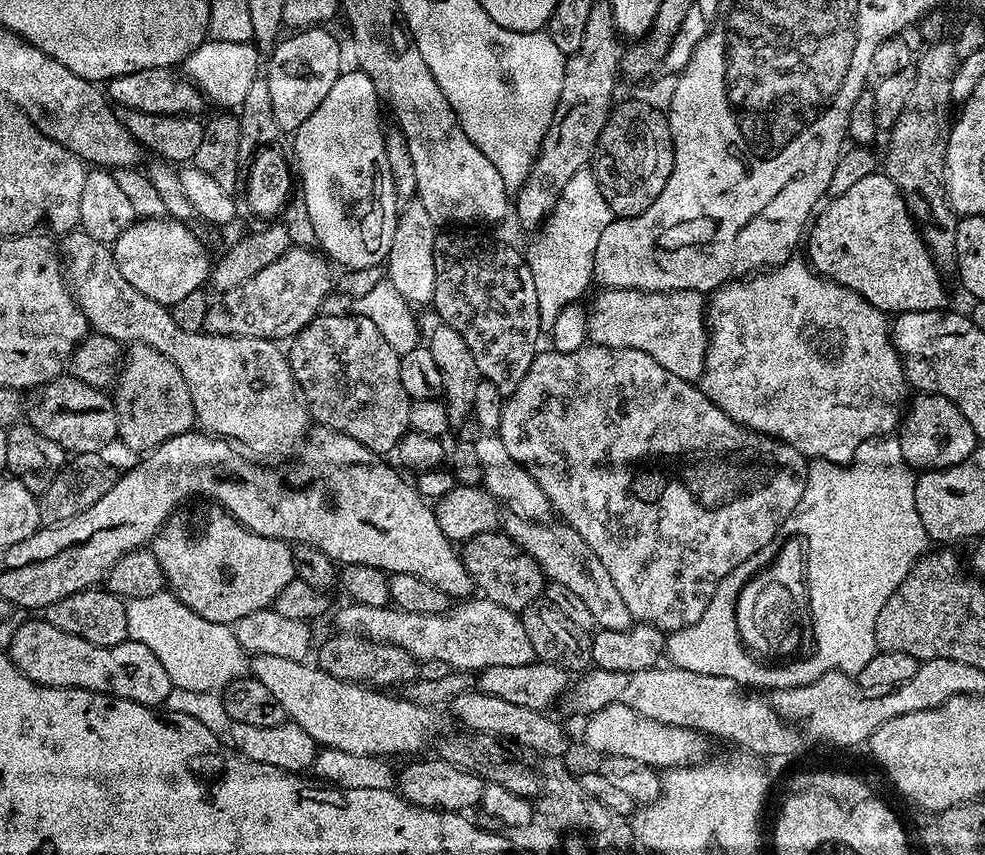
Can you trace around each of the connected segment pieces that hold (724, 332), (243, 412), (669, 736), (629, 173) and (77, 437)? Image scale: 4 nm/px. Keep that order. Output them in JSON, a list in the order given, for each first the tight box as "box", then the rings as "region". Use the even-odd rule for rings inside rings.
[{"box":[698,258,906,458],"region":[[[793,258],[777,268],[761,270],[747,278],[731,280],[728,284],[711,293],[706,300],[706,319],[708,322],[708,349],[704,372],[700,375],[698,386],[736,424],[752,432],[761,432],[763,436],[772,436],[776,440],[794,446],[806,458],[824,458],[835,448],[855,449],[856,445],[875,440],[897,431],[902,420],[902,405],[905,403],[906,381],[904,379],[904,363],[892,345],[890,320],[885,313],[880,312],[866,298],[862,298],[854,290],[836,284],[833,280],[825,280],[812,269],[811,264],[804,258]]]},{"box":[58,230,310,460],"region":[[[73,230],[63,240],[64,245],[59,245],[58,252],[62,257],[64,275],[72,297],[88,319],[89,329],[121,342],[145,344],[166,357],[173,369],[186,378],[196,411],[196,424],[203,431],[243,446],[256,458],[269,456],[276,460],[279,456],[290,455],[292,451],[293,455],[303,445],[310,431],[308,405],[304,403],[300,386],[290,370],[285,349],[277,341],[253,336],[209,336],[203,330],[182,330],[175,315],[165,305],[154,302],[154,298],[146,298],[146,294],[134,290],[134,286],[122,278],[122,270],[118,270],[118,262],[109,245],[90,238],[90,234],[83,230]]]},{"box":[583,704,710,770],"region":[[[625,704],[602,706],[602,710],[593,712],[583,723],[584,744],[590,751],[597,752],[597,757],[600,758],[606,756],[633,758],[657,770],[667,770],[703,763],[709,755],[708,743],[710,742],[703,733],[695,732],[690,728],[672,727],[646,718]]]},{"box":[590,100,674,217],"region":[[[624,100],[615,105],[608,115],[606,126],[596,143],[596,155],[590,161],[590,167],[596,173],[596,181],[602,190],[602,198],[610,206],[613,217],[637,216],[646,210],[662,194],[670,174],[674,170],[674,142],[670,134],[667,115],[644,100]]]},{"box":[26,374,118,454],"region":[[[70,374],[44,384],[27,397],[26,420],[38,434],[46,434],[50,442],[58,442],[68,454],[100,452],[118,436],[116,405],[111,395],[94,386],[86,386],[86,382],[75,380]]]}]

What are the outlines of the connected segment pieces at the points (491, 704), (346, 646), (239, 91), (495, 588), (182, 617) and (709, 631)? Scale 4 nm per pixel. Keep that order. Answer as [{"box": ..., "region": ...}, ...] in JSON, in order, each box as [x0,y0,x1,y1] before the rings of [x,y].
[{"box":[450,690,568,758],"region":[[[479,690],[463,692],[451,701],[450,709],[461,720],[463,727],[473,734],[494,734],[502,738],[510,738],[519,744],[521,749],[541,752],[544,758],[560,758],[568,748],[568,736],[564,728],[556,720],[548,717],[547,711],[530,710],[530,706],[517,706],[514,702],[506,702],[503,698],[494,698],[494,694],[486,694]]]},{"box":[314,631,417,690],"region":[[[337,631],[335,635],[329,640],[322,641],[321,644],[319,641],[314,652],[315,663],[326,674],[365,686],[379,686],[384,690],[391,689],[391,684],[402,686],[417,679],[417,661],[405,648],[399,648],[393,644],[379,644],[349,632]]]},{"box":[182,39,262,110],"region":[[[205,39],[204,43],[186,57],[182,72],[199,88],[209,105],[217,104],[220,107],[217,109],[220,110],[236,110],[242,102],[246,102],[246,93],[250,91],[250,86],[261,79],[262,53],[252,42],[218,42]]]},{"box":[462,530,546,614],"region":[[[503,530],[474,534],[474,538],[463,541],[462,559],[466,570],[472,576],[473,585],[477,589],[488,588],[487,599],[492,600],[498,606],[506,606],[506,610],[519,614],[531,604],[537,603],[545,595],[546,577],[544,571],[540,569],[536,559],[530,554],[526,554],[526,550],[519,548]]]},{"box":[126,591,248,692],"region":[[[169,591],[159,592],[147,598],[136,598],[126,602],[127,632],[131,640],[146,645],[170,675],[173,686],[185,690],[220,692],[230,682],[247,675],[248,656],[237,641],[235,631],[226,624],[210,622],[194,614],[188,606]]]},{"box":[666,548,769,690],"region":[[[763,548],[758,550],[758,554],[750,554],[750,558],[742,562],[742,566],[734,566],[734,570],[730,570],[730,574],[726,574],[722,582],[718,582],[718,590],[714,590],[714,598],[710,598],[710,606],[706,606],[706,614],[702,614],[698,622],[673,632],[667,637],[666,656],[667,659],[672,659],[669,661],[675,667],[682,670],[694,670],[694,674],[729,676],[753,690],[764,690],[769,687],[767,670],[756,668],[757,661],[740,641],[736,625],[738,594],[742,594],[746,582],[750,582],[757,572],[761,572],[769,560],[769,549]]]}]

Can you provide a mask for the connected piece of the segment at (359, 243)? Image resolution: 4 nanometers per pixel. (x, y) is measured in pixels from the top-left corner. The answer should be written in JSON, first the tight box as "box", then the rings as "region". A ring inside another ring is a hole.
{"box":[294,70,398,270],"region":[[[344,70],[334,86],[330,87],[326,98],[294,133],[294,164],[298,169],[298,184],[304,187],[302,195],[319,247],[337,265],[345,264],[348,270],[383,265],[390,254],[390,242],[394,242],[398,201],[394,182],[390,178],[390,166],[386,166],[385,125],[380,124],[380,108],[382,112],[381,98],[367,74],[359,70]]]}

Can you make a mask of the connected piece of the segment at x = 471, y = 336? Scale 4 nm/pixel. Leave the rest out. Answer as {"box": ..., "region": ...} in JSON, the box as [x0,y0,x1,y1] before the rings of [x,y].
{"box":[431,230,542,398],"region":[[[444,230],[434,242],[434,298],[431,307],[436,308],[439,319],[448,324],[470,346],[474,362],[478,365],[481,377],[499,390],[507,398],[518,390],[518,382],[526,378],[526,370],[538,355],[536,343],[540,340],[542,329],[538,314],[538,293],[534,291],[534,274],[530,274],[525,253],[491,240],[488,236],[471,236],[468,230]]]}

